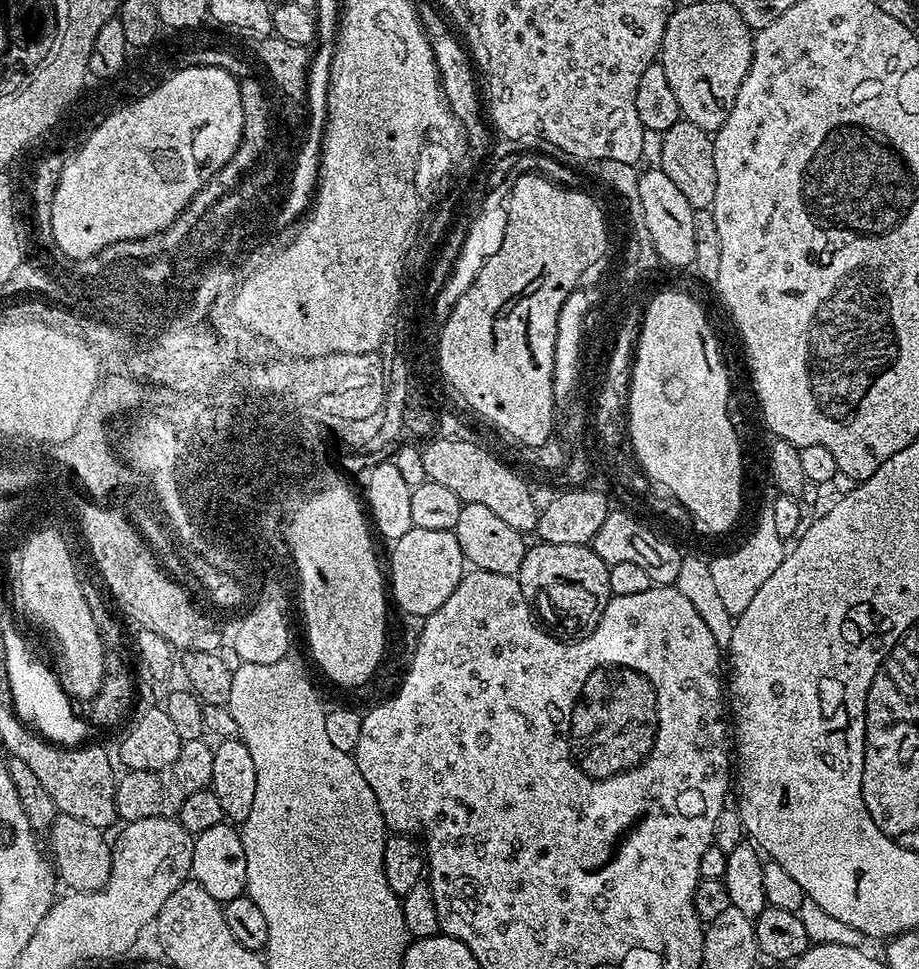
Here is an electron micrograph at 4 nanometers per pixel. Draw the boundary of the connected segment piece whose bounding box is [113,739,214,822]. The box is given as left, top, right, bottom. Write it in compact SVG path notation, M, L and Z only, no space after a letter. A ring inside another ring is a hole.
M203 739L185 740L180 747L178 758L169 769L158 771L127 771L124 778L117 781L113 791L116 813L121 821L138 821L142 818L179 817L180 810L187 798L194 793L205 791L212 782L214 772L213 747Z

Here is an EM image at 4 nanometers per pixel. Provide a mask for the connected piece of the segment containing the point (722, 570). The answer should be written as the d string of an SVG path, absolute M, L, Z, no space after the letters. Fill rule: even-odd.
M764 511L762 517L755 519L755 523L759 527L759 532L751 536L747 547L736 547L735 555L728 559L723 559L719 554L713 555L709 563L711 577L714 578L720 601L723 601L723 605L734 618L741 616L746 606L750 606L754 594L762 590L762 582L766 582L766 578L770 578L770 574L774 574L778 566L782 566L786 555L786 541L774 527L774 511Z

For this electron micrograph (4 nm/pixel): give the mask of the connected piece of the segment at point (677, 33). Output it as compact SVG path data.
M724 2L721 8L677 7L673 11L660 43L658 62L666 70L683 119L715 134L730 118L734 98L738 98L738 90L750 70L753 39L753 29L730 2Z

